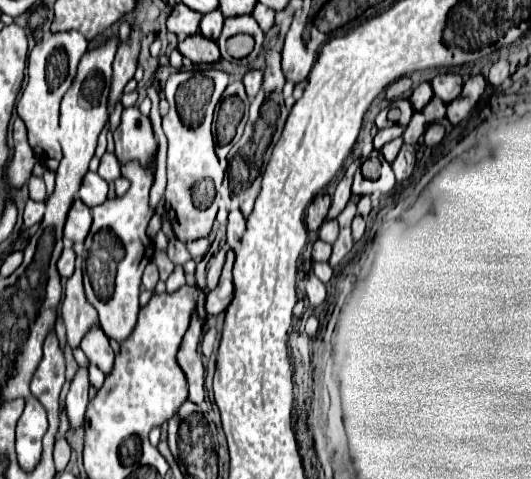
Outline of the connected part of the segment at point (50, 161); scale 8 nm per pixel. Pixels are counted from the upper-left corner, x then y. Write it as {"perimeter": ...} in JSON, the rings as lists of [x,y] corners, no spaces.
{"perimeter":[[[59,31],[53,33],[45,47],[39,43],[29,51],[29,79],[27,87],[17,103],[17,115],[23,119],[27,127],[29,145],[35,151],[37,159],[49,169],[55,171],[61,161],[61,145],[59,145],[59,103],[65,95],[65,91],[71,87],[71,81],[75,77],[79,59],[87,51],[87,39],[75,31]]]}

